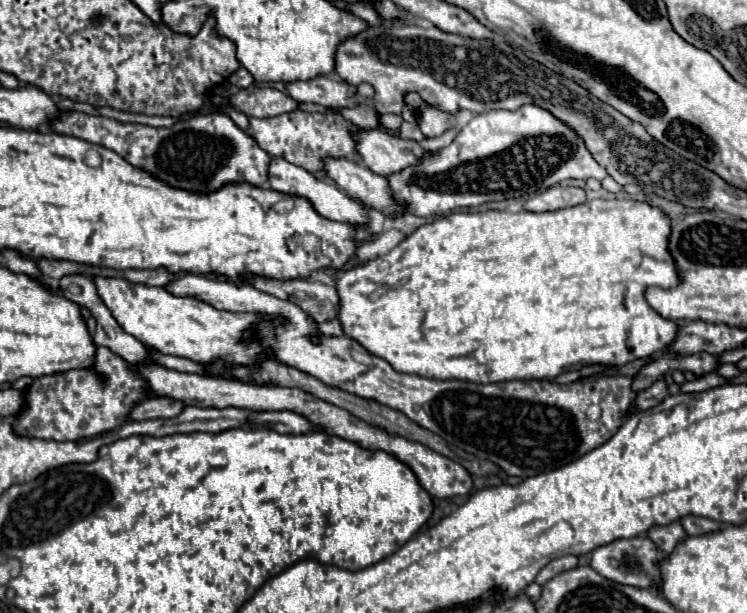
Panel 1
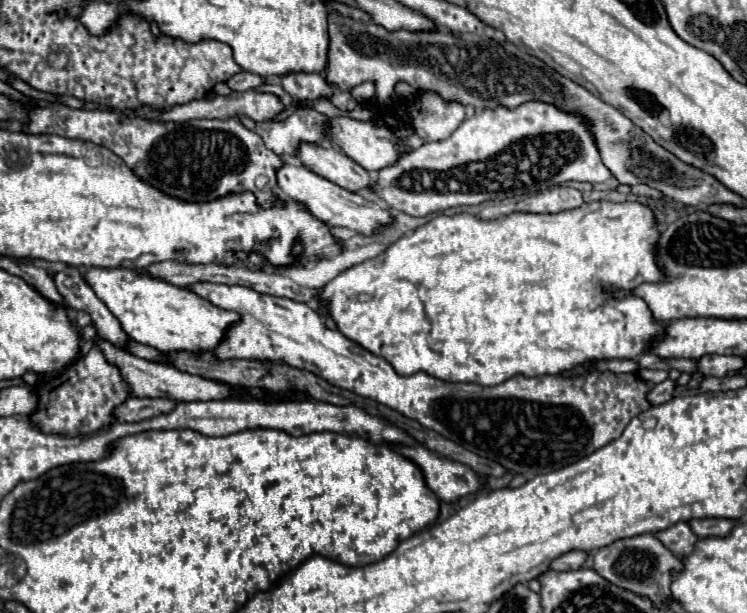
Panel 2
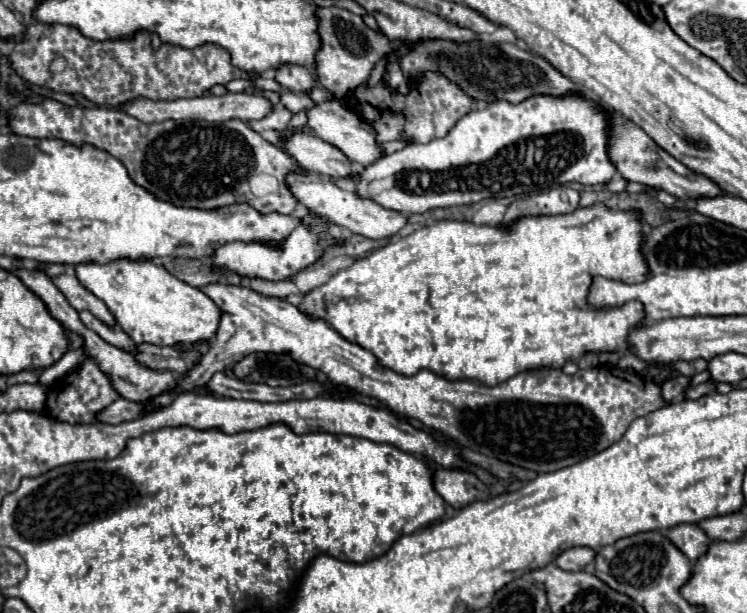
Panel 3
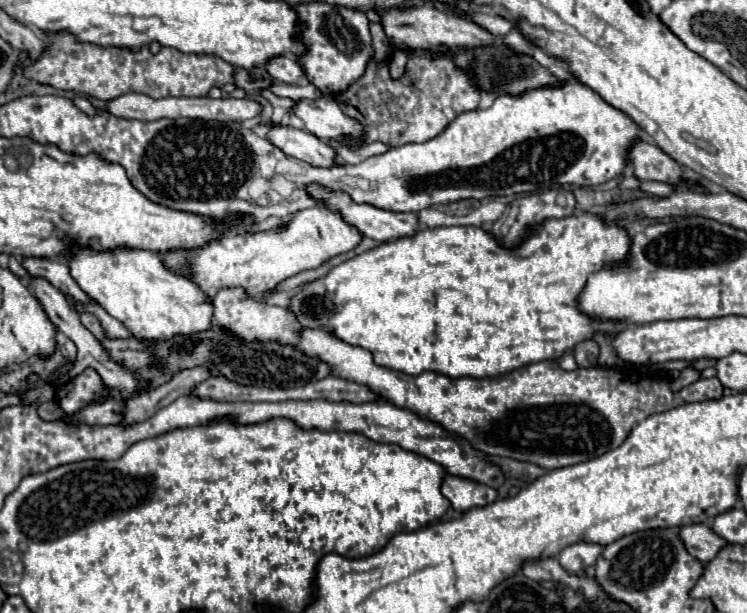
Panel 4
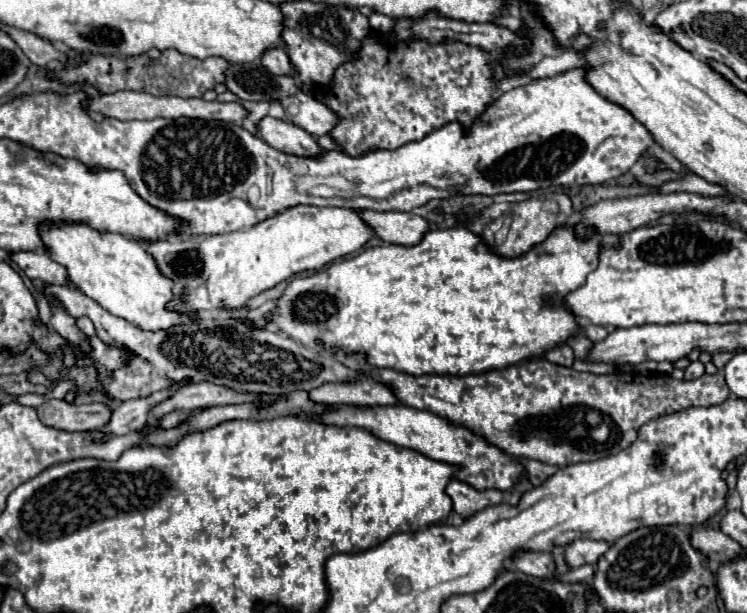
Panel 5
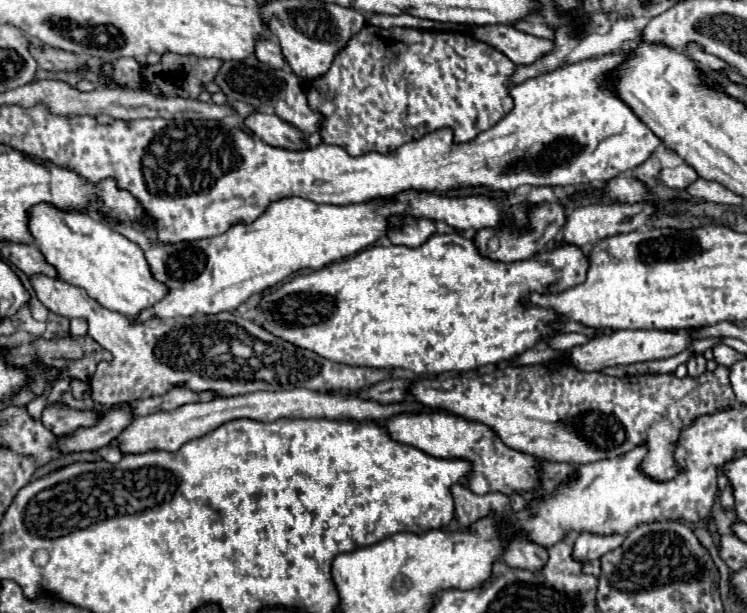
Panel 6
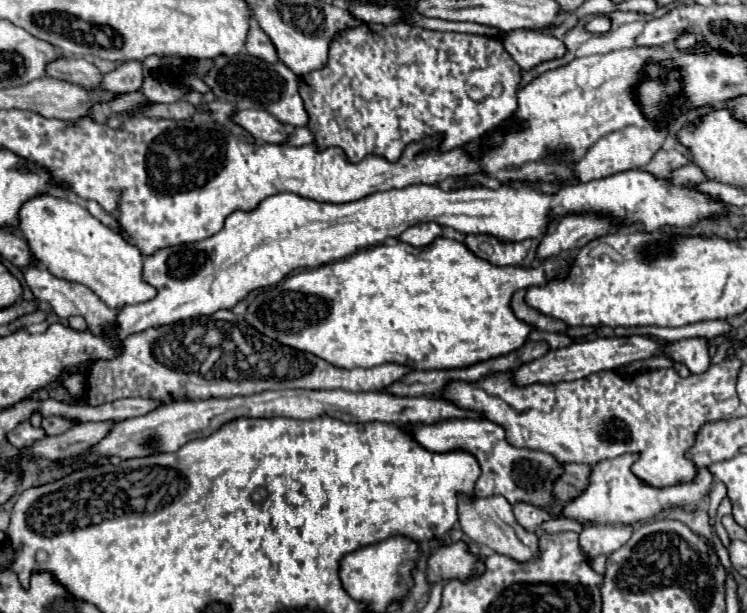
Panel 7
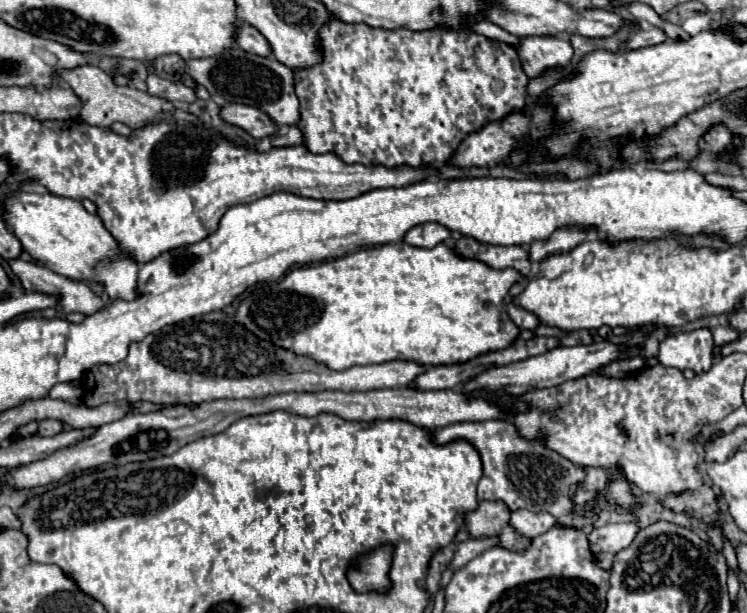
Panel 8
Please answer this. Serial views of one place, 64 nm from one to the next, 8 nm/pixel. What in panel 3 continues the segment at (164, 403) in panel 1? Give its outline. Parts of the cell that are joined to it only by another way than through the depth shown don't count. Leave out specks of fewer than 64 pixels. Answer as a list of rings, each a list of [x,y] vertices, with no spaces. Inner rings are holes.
[[[118,398],[116,402],[112,402],[108,408],[100,410],[96,414],[98,422],[106,422],[106,424],[120,424],[124,420],[136,420],[142,416],[142,404]]]

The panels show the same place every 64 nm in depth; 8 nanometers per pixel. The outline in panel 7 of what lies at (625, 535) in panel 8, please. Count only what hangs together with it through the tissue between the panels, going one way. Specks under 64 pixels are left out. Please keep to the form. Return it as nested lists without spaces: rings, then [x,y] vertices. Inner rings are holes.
[[[608,524],[608,526],[592,526],[584,528],[580,534],[580,546],[588,558],[598,554],[612,554],[622,548],[632,536],[630,524]]]

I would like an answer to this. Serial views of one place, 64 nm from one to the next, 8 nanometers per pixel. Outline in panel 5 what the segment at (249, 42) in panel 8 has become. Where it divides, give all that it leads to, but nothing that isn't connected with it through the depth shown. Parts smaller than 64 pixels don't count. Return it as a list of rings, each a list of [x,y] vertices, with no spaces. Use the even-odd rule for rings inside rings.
[[[268,48],[268,52],[264,52],[262,56],[262,64],[272,72],[272,74],[294,74],[294,68],[290,64],[288,54],[284,52],[284,48]]]

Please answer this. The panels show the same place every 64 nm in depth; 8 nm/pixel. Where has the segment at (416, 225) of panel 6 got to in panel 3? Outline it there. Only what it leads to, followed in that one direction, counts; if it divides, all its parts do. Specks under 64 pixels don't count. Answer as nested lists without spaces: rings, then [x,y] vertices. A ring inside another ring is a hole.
[[[288,174],[286,182],[290,184],[292,194],[298,198],[300,204],[304,204],[306,210],[326,218],[330,224],[338,224],[344,226],[348,230],[352,230],[354,234],[362,234],[366,238],[372,240],[384,240],[390,238],[394,234],[398,234],[400,230],[404,230],[408,226],[408,218],[400,212],[394,210],[386,210],[380,204],[366,200],[366,198],[358,198],[352,190],[348,188],[340,188],[334,180],[330,180],[328,176],[320,176],[320,174]]]

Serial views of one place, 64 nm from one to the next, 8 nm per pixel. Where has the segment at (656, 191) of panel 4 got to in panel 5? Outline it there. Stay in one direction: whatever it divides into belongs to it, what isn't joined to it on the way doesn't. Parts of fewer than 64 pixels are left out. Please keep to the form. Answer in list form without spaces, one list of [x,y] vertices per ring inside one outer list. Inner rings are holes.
[[[690,174],[682,180],[666,182],[660,186],[660,192],[664,192],[664,194],[668,194],[668,192],[690,192],[690,194],[698,194],[698,196],[730,196],[722,186],[710,184],[696,174]]]

